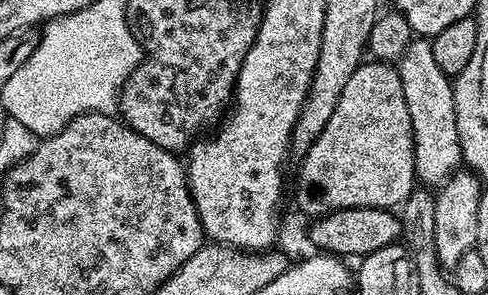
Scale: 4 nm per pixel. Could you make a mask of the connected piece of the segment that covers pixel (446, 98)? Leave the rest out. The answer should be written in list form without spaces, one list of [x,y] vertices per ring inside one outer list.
[[[415,38],[395,64],[399,82],[403,82],[403,98],[407,98],[407,114],[411,114],[413,131],[413,171],[426,189],[437,190],[462,167],[459,126],[455,122],[453,80],[439,70],[432,43]]]

